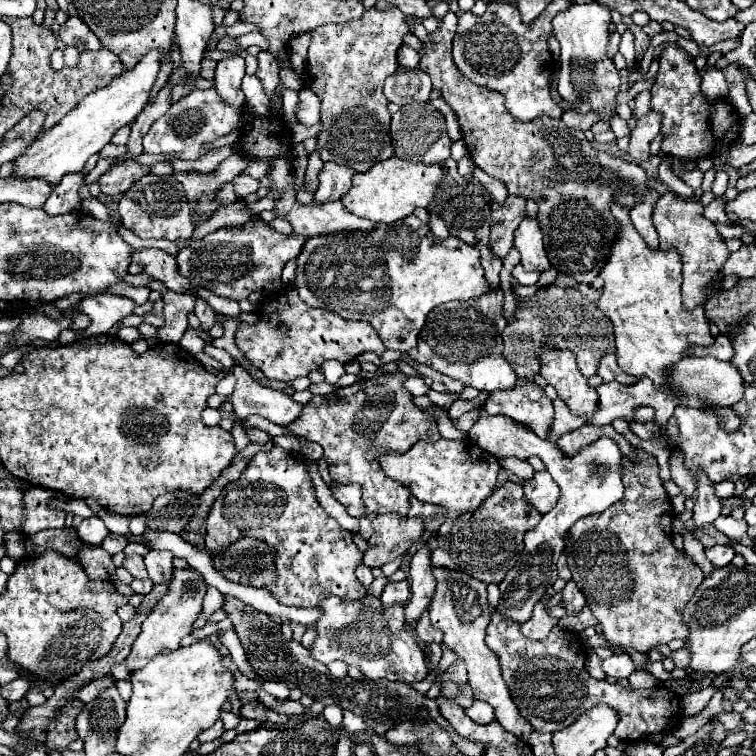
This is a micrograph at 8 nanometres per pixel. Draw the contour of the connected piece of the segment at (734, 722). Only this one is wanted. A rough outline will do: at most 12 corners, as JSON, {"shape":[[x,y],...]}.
{"shape":[[717,713],[729,731],[735,731],[741,715],[739,713]]}

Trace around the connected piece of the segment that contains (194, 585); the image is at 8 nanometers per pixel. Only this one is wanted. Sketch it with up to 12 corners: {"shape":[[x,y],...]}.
{"shape":[[175,569],[169,591],[143,621],[129,671],[177,649],[201,613],[207,585]]}

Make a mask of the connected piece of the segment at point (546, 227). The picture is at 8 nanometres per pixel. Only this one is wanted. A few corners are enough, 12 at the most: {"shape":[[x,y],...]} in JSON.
{"shape":[[449,11],[419,69],[473,163],[533,199],[545,253],[579,283],[607,263],[611,203],[649,187],[561,119],[523,123],[451,59]]}

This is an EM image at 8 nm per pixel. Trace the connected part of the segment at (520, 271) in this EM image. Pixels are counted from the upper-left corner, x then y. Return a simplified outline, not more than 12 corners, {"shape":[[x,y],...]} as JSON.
{"shape":[[519,263],[512,276],[522,285],[531,286],[539,280],[538,271],[526,272]]}

